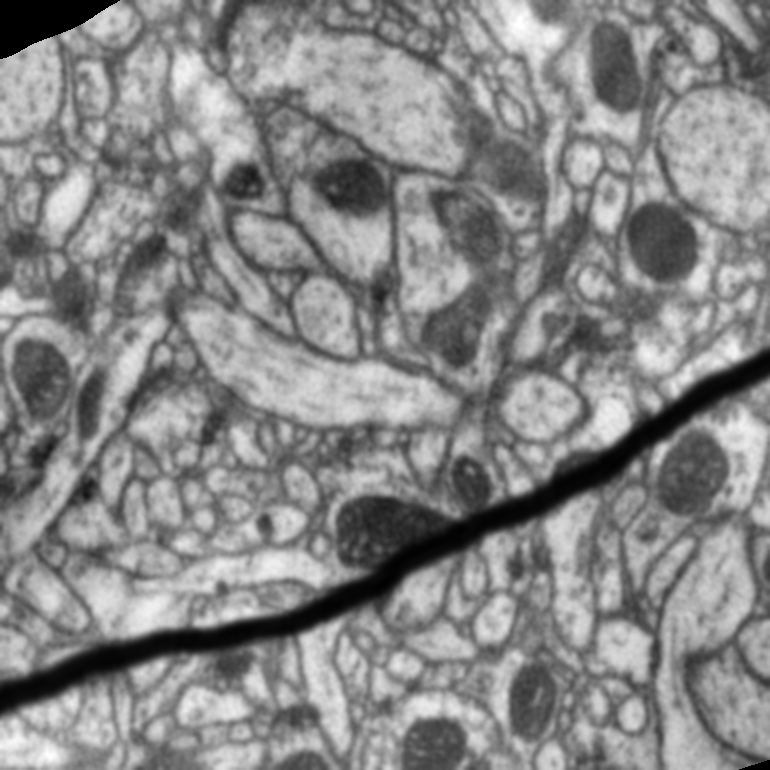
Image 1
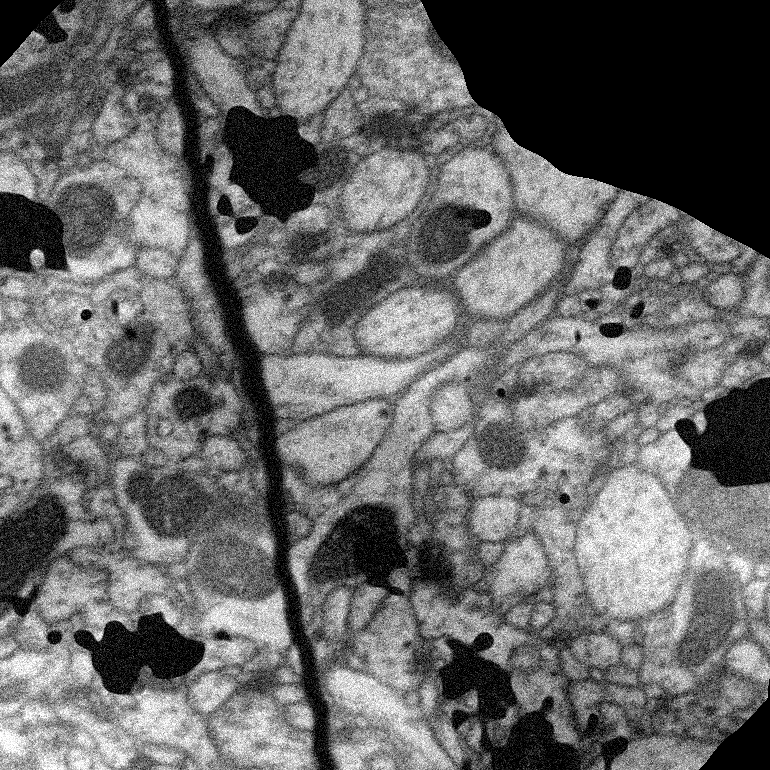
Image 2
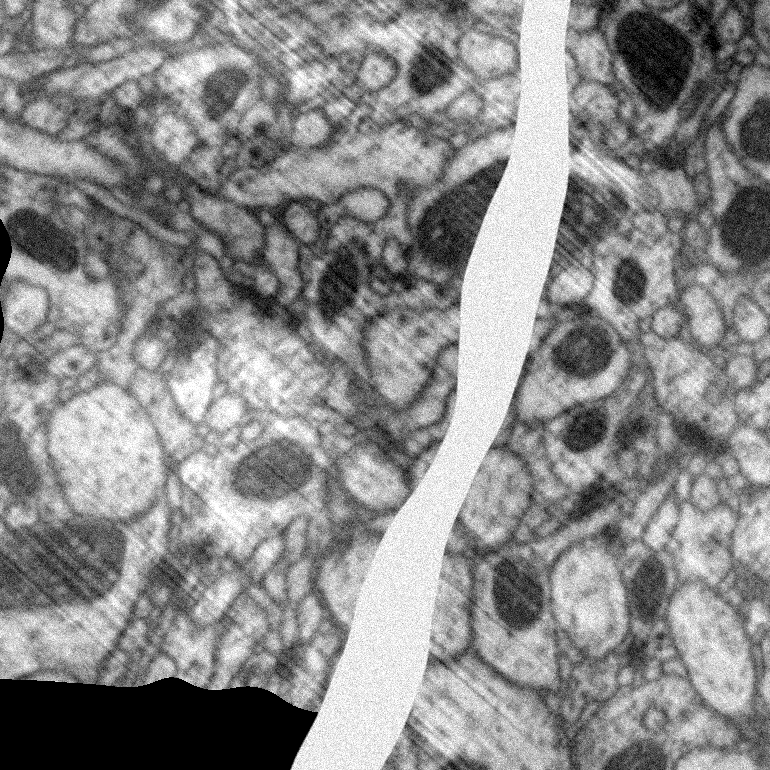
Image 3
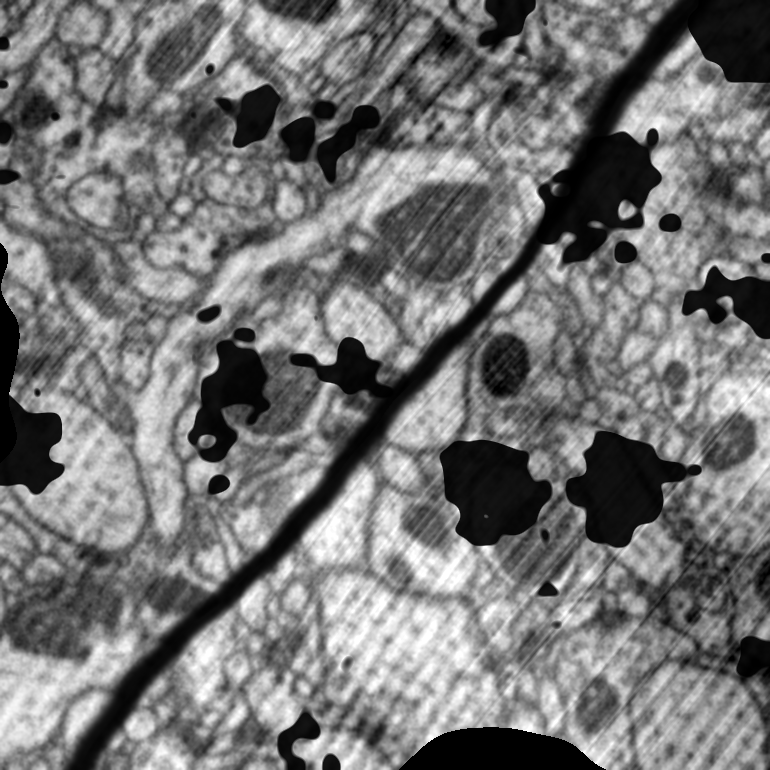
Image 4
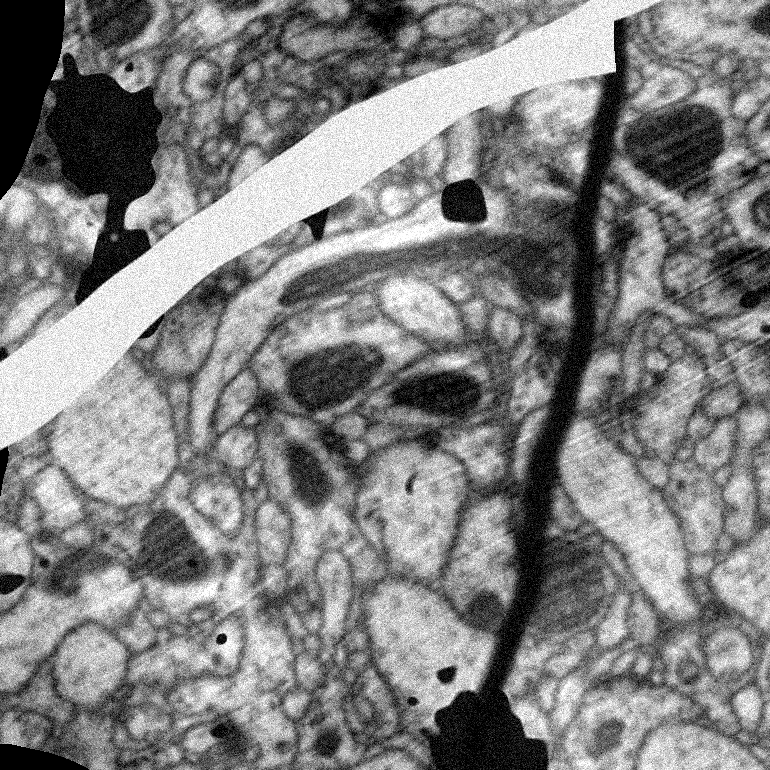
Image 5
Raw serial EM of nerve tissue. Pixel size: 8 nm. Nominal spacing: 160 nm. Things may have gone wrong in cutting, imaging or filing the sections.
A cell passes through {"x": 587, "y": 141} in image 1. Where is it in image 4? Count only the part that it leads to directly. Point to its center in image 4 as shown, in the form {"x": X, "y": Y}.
{"x": 200, "y": 473}

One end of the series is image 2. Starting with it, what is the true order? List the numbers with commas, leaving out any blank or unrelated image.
2, 3, 4, 5, 1

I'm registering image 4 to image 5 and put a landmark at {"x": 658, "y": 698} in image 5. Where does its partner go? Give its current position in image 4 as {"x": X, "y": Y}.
{"x": 638, "y": 634}

